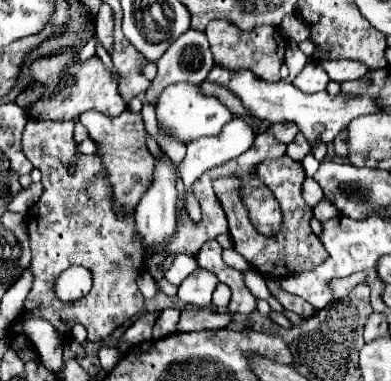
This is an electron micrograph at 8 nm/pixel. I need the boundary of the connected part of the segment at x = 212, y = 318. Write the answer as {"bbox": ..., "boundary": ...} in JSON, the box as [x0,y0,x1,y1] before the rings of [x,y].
{"bbox":[178,309,230,331],"boundary":[[[200,309],[200,311],[182,311],[178,331],[202,331],[202,329],[224,329],[230,323],[228,315]]]}

